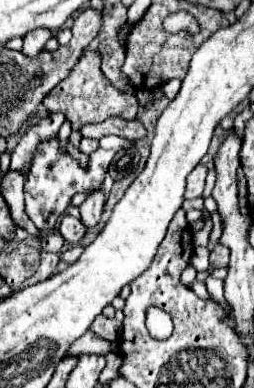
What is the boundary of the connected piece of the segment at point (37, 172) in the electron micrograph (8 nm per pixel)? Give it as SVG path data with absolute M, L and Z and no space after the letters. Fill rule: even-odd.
M108 135L100 139L100 145L94 153L90 153L88 163L80 165L80 161L76 161L72 155L68 155L62 147L58 137L52 137L44 143L40 143L40 149L36 149L34 157L32 157L32 165L24 183L24 195L26 195L26 215L30 217L30 221L40 229L40 231L50 231L54 229L58 217L66 211L66 207L70 205L70 199L76 193L84 193L88 189L100 189L102 185L94 185L94 179L100 181L104 179L104 173L114 157L114 153L118 153L118 149L122 149L124 145L128 145L130 141Z

